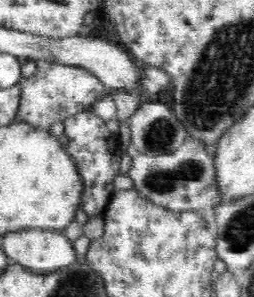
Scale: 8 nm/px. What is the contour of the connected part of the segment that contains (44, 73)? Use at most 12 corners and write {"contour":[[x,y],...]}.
{"contour":[[35,60],[17,118],[49,130],[107,95],[87,68]]}

